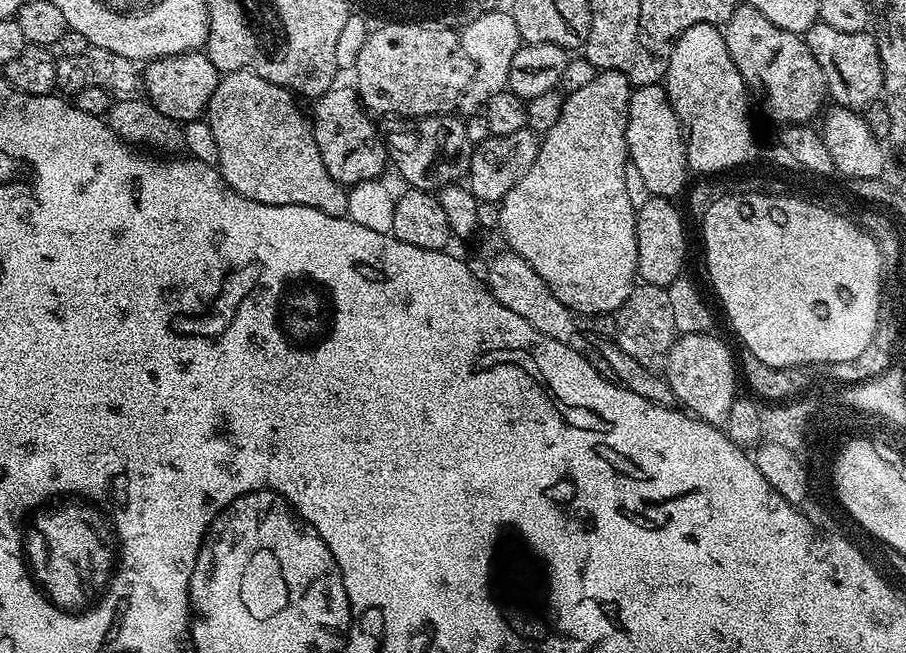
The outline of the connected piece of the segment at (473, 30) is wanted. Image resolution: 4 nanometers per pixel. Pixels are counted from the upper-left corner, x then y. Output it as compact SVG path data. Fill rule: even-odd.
M484 10L473 16L476 17L465 28L459 29L462 46L470 57L470 62L474 62L474 78L458 105L459 111L464 114L479 113L484 104L494 98L494 94L507 89L510 61L522 43L518 34L518 22L514 22L511 11Z

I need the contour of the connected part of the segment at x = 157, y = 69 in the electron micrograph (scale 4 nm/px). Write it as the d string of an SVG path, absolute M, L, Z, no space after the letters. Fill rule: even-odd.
M200 50L149 60L142 71L147 99L167 118L177 122L199 120L207 113L208 103L222 75L214 62L210 62L210 58Z

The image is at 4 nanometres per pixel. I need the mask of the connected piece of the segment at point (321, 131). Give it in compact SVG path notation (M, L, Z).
M334 86L329 92L315 97L316 104L310 108L310 123L314 142L318 142L318 154L330 170L330 178L339 184L353 186L367 180L375 180L385 175L384 167L389 167L390 157L383 135L376 133L376 124L367 108L356 95L355 87Z

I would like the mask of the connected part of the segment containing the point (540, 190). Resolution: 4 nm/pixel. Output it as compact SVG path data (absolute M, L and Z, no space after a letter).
M600 70L597 71L594 82L582 86L582 90L567 93L562 106L562 114L558 114L558 122L554 122L554 126L550 126L550 130L543 133L538 158L534 158L534 166L530 166L530 170L526 170L526 174L522 174L522 178L514 186L514 190L510 190L510 194L506 194L503 200L499 201L500 226L498 232L499 235L504 235L504 240L508 243L505 245L511 251L517 252L536 271L538 278L542 278L542 282L546 282L546 286L550 286L554 290L554 298L558 298L558 302L562 302L562 306L566 306L573 314L579 314L584 318L597 316L603 312L615 313L616 309L622 306L622 302L626 302L626 298L638 283L636 270L638 266L638 242L636 241L636 214L638 208L635 203L632 205L632 196L628 193L630 161L628 158L628 143L626 142L628 103L633 91L634 85L626 78L626 74L622 74L618 70L610 70L609 72Z

